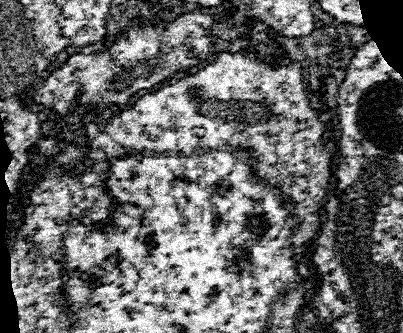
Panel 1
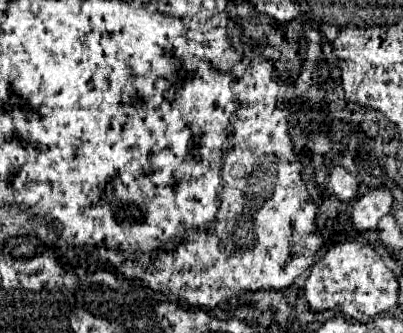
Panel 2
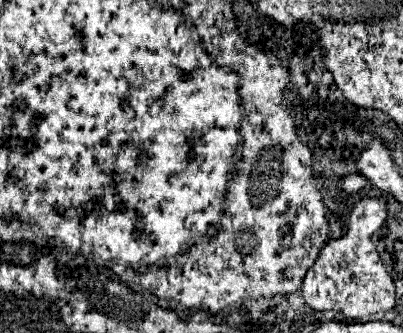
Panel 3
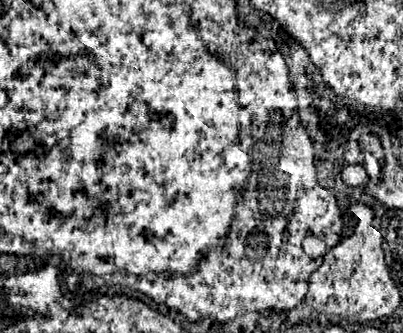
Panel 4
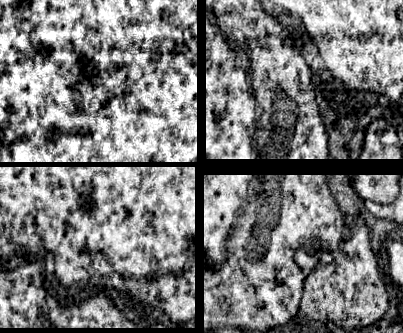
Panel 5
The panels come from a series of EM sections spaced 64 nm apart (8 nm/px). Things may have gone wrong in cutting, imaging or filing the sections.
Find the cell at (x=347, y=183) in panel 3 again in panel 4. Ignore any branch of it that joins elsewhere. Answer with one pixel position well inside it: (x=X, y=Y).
(x=352, y=175)

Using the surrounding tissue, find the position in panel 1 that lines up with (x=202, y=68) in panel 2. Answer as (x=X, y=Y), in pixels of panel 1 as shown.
(x=105, y=186)

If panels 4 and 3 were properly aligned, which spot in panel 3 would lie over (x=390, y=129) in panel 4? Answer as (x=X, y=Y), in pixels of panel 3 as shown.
(x=397, y=133)

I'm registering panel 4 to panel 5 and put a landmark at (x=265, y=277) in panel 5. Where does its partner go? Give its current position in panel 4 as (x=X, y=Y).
(x=270, y=273)

